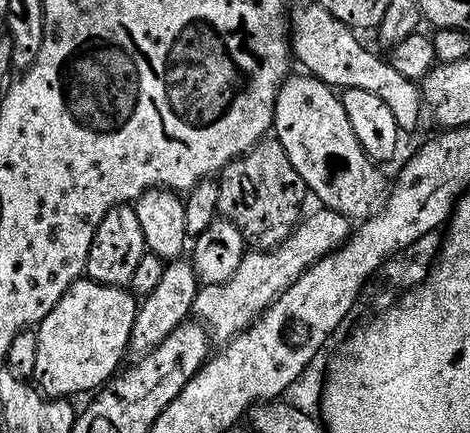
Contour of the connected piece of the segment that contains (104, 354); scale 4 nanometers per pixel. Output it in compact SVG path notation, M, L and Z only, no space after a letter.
M80 279L57 303L57 307L37 327L37 361L34 384L39 389L47 385L42 394L49 399L52 393L60 393L64 399L75 399L78 393L94 394L120 372L123 352L133 341L137 301L126 288L98 285L90 279Z

